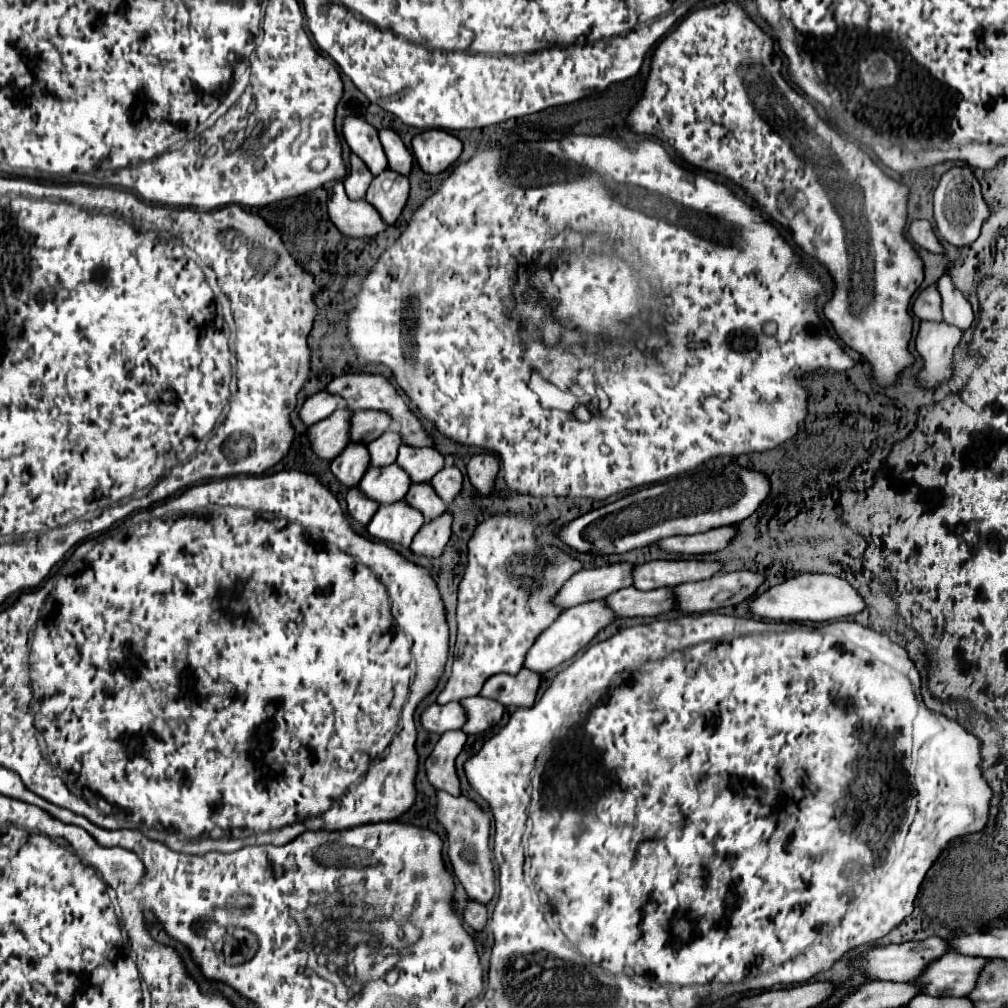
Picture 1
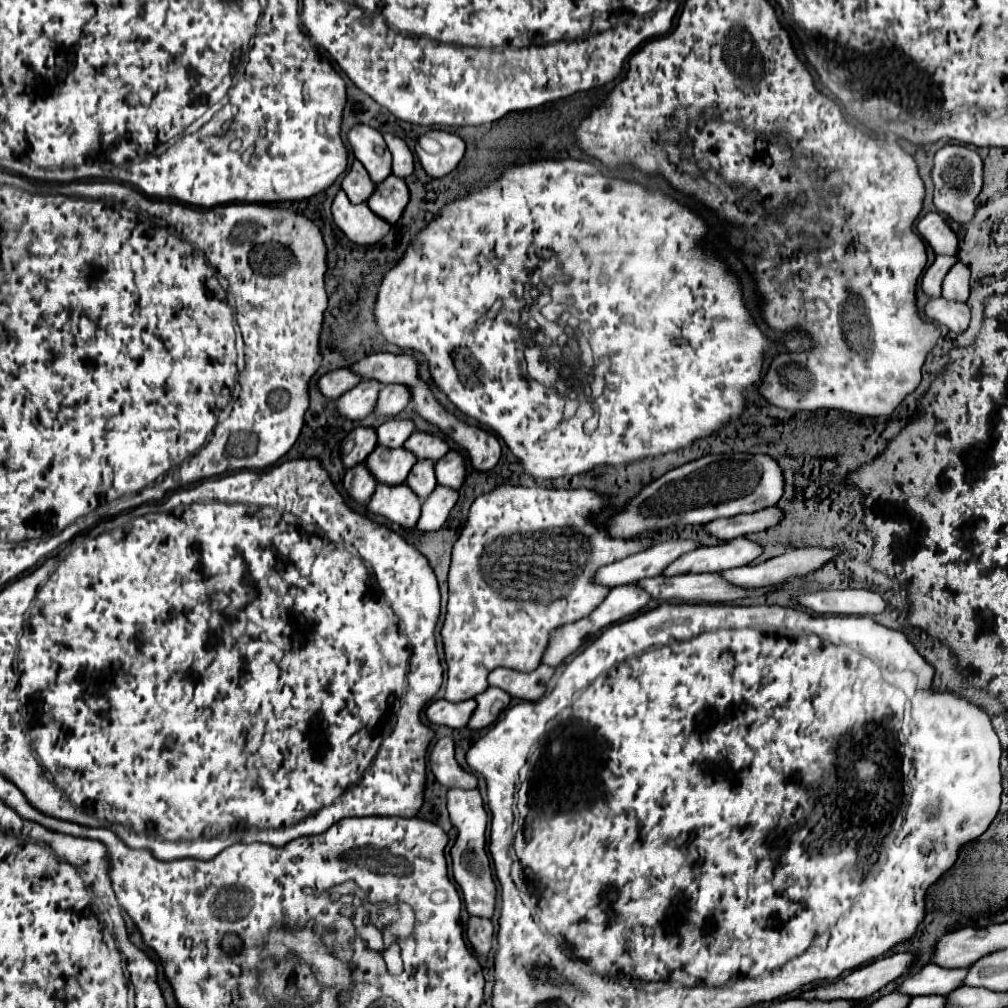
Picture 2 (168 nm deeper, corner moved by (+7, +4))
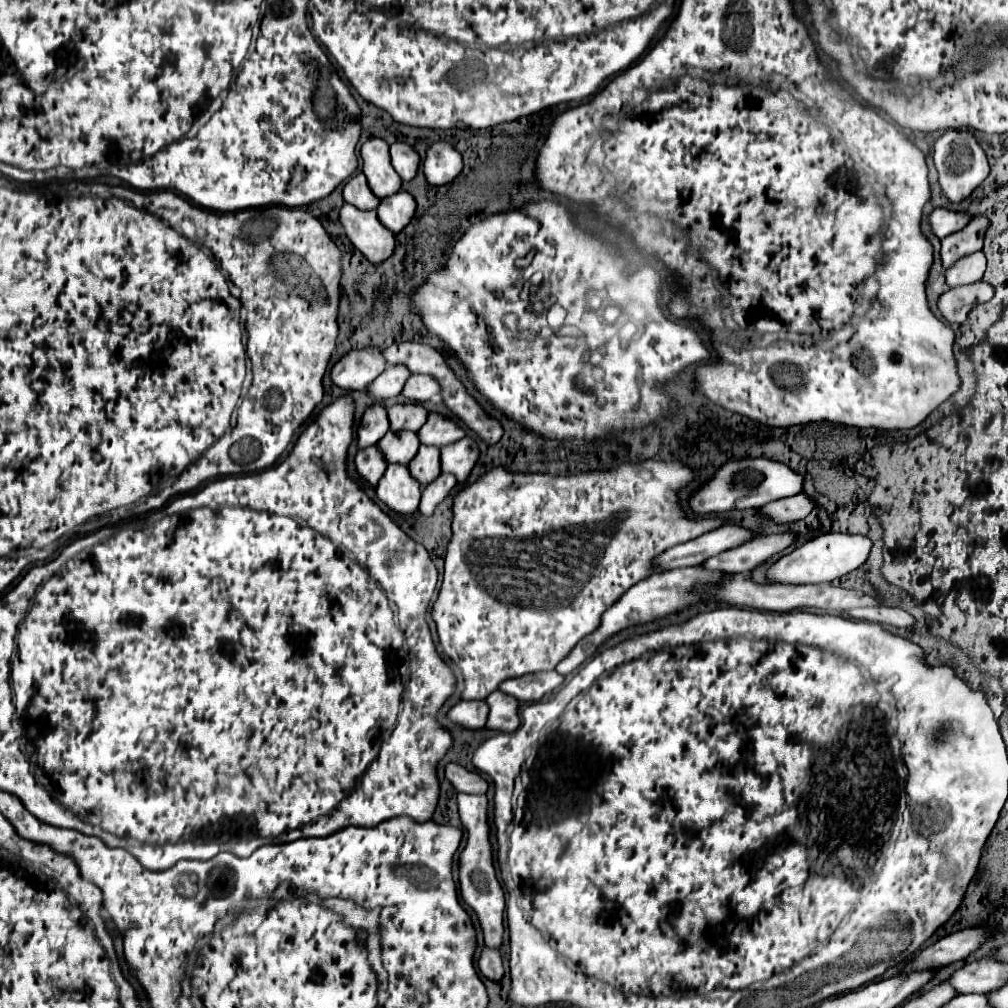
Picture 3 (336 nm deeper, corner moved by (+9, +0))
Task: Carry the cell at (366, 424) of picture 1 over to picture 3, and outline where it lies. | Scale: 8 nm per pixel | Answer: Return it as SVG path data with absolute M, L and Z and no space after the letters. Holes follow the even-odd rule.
M411 375L405 381L401 395L411 403L425 403L439 393L439 385L429 375Z

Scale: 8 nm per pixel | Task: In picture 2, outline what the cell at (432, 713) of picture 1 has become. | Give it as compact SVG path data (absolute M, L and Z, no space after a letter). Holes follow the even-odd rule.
M439 699L429 705L427 719L435 725L447 725L451 729L461 729L469 723L475 707L477 707L475 699L467 699L467 701L459 701L459 703Z

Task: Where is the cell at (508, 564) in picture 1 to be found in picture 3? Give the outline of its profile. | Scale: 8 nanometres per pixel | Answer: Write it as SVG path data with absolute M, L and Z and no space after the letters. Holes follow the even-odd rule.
M649 459L643 462L626 463L612 468L611 470L597 470L595 473L577 473L577 475L565 475L565 477L551 477L543 473L535 475L515 475L507 473L503 467L491 469L485 473L479 481L465 487L457 493L453 501L453 537L447 545L447 557L445 557L445 579L443 587L439 591L439 599L433 607L433 619L437 623L439 643L443 653L461 669L463 675L463 693L461 699L485 699L491 691L497 689L497 685L503 679L521 677L527 673L539 673L539 671L551 671L555 665L567 657L567 653L577 645L581 637L595 631L599 625L599 619L603 611L617 601L633 583L649 577L655 569L651 569L651 559L665 549L691 541L705 531L717 529L723 525L723 521L717 519L687 519L679 505L677 505L677 489L681 489L685 483L691 481L691 469L677 463L661 463L657 459Z

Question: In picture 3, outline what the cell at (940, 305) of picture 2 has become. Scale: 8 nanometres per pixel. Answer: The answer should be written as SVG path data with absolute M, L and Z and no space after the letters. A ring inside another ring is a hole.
M977 281L963 287L953 287L947 293L943 293L937 301L937 309L949 323L963 325L971 307L979 301L989 301L991 297L993 297L993 287L983 281Z

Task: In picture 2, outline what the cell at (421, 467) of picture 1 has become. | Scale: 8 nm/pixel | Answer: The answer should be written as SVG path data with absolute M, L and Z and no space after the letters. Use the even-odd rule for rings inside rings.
M415 431L407 439L405 447L413 451L417 459L433 459L433 461L441 459L449 451L449 443L443 437L427 433L427 431Z

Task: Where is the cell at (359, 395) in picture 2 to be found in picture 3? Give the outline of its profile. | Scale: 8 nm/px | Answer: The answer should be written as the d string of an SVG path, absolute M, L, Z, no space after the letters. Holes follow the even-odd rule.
M395 365L395 367L387 367L369 387L367 387L367 395L373 403L381 403L385 399L391 399L391 397L397 397L407 381L411 373L401 367L401 365Z

